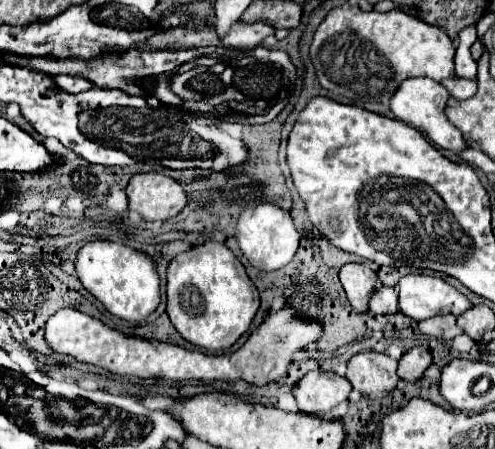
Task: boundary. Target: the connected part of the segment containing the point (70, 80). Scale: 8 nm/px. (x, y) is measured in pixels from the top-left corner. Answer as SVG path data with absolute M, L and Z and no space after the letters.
M57 75L55 83L67 93L81 93L81 91L89 91L95 87L91 81L85 81L81 77L69 77L69 75Z

